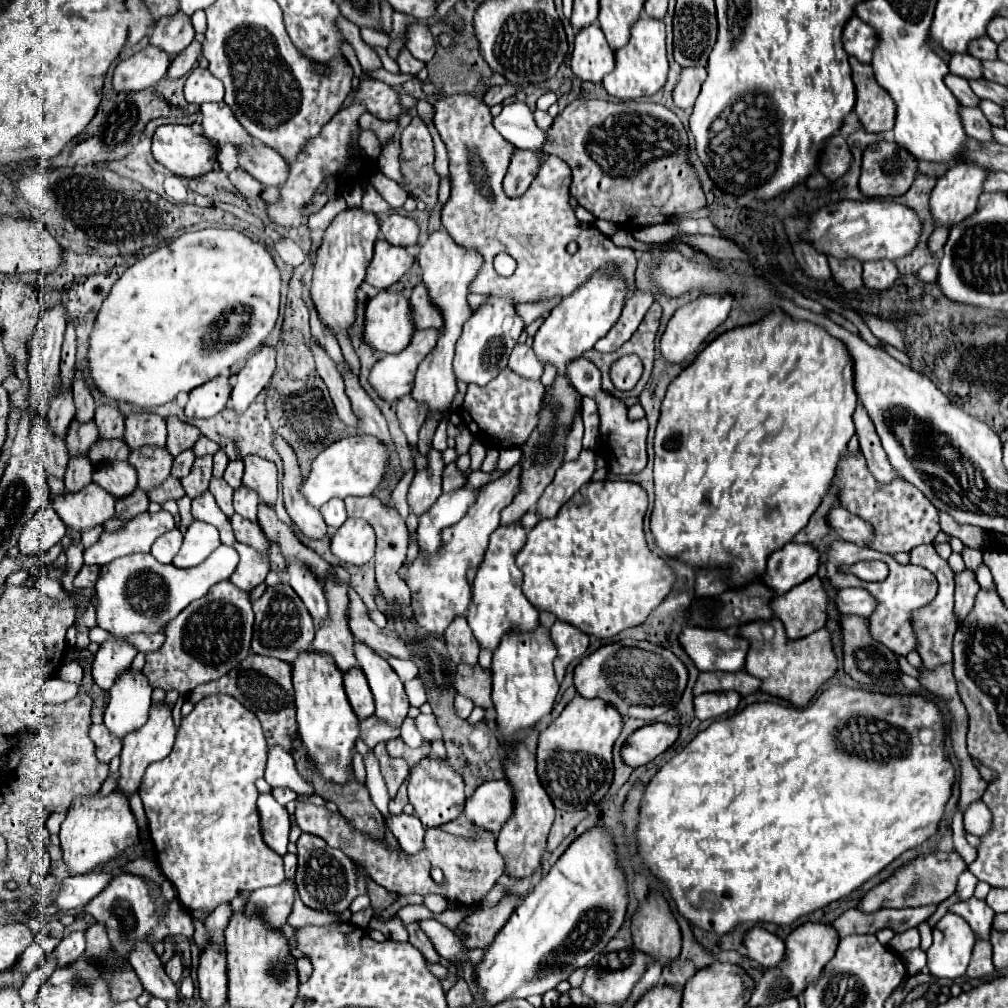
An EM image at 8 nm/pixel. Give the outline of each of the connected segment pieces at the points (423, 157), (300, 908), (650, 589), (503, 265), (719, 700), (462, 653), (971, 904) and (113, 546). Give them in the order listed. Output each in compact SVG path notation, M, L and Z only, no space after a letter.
M414 116L402 130L400 148L400 170L406 190L432 208L438 202L440 176L434 172L434 144L422 118Z
M296 898L294 910L288 918L288 924L294 926L294 928L302 928L302 926L310 926L310 924L324 926L324 924L338 924L338 922L342 922L340 914L336 914L336 912L316 912L316 910L304 906L300 898Z
M604 480L584 484L554 518L542 518L530 532L526 546L518 552L516 564L524 572L522 590L536 606L550 610L560 620L574 624L596 638L612 638L618 632L638 626L672 590L676 574L658 558L644 538L644 514L648 508L646 490L628 480Z
M500 253L494 258L494 268L501 276L511 276L515 265L515 260L506 253Z
M702 694L694 698L694 714L698 720L708 720L708 718L716 718L722 716L726 712L732 712L738 708L740 702L740 694Z
M458 616L448 626L444 638L446 638L446 644L448 644L448 654L454 662L466 662L466 664L478 662L480 646L474 642L474 634L472 634L464 616Z
M972 896L966 902L954 904L950 908L950 912L962 916L972 926L978 940L988 940L990 938L994 910L990 910L990 906L986 906L986 900L978 900L978 898Z
M166 510L150 514L146 511L138 514L134 522L122 526L122 530L102 532L96 544L84 550L86 564L108 564L116 558L136 552L150 552L150 546L156 538L175 528L173 515Z

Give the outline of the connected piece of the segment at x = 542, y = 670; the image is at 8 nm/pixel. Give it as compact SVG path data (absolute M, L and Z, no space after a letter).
M538 624L532 632L510 630L498 644L492 656L492 700L496 708L496 722L502 736L512 736L518 730L536 726L550 714L558 694L558 682L552 662L556 658L556 646L550 632Z

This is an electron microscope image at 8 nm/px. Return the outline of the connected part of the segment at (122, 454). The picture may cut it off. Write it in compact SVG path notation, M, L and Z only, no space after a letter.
M100 438L92 450L90 450L90 460L92 464L100 464L106 460L126 460L130 454L130 448L124 444L124 440L118 442L106 442L104 438Z

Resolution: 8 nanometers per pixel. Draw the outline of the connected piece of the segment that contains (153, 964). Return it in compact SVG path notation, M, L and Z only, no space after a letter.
M134 946L134 950L130 950L128 962L140 976L144 990L162 1000L178 1000L176 984L166 976L160 958L150 946Z

